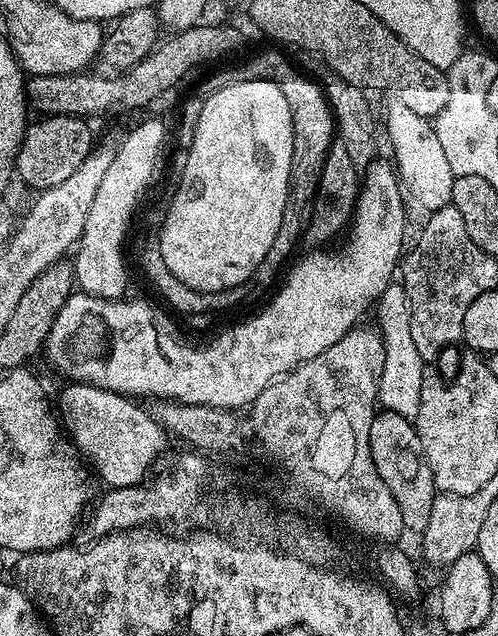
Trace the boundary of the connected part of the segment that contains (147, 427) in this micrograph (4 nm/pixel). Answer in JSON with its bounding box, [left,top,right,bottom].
[56,386,168,489]

